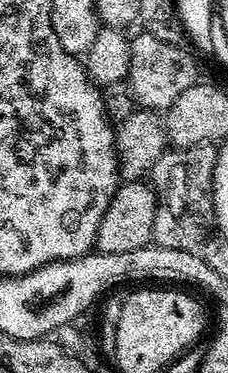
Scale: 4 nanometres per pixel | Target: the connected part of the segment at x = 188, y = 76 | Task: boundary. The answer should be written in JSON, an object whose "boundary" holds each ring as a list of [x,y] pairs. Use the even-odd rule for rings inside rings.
{"boundary":[[[145,30],[139,31],[139,36],[131,35],[130,65],[126,80],[130,85],[130,92],[134,95],[135,105],[142,110],[167,110],[176,98],[188,90],[199,79],[198,68],[194,60],[185,52],[185,47],[160,42],[160,38],[152,38]]]}

